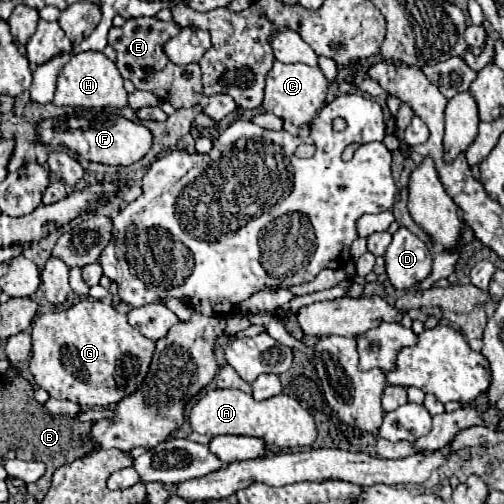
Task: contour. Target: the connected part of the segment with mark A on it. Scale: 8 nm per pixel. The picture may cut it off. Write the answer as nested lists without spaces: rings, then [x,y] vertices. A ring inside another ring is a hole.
[[[207,390],[199,402],[193,406],[189,416],[193,432],[219,436],[219,434],[239,434],[239,436],[257,436],[263,438],[267,446],[277,448],[299,448],[311,446],[317,438],[315,418],[305,410],[299,400],[285,394],[267,398],[263,402],[253,400],[253,396],[241,390]]]

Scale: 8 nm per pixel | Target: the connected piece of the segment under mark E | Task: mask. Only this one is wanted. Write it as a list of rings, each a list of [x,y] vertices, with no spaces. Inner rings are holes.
[[[145,16],[137,20],[127,20],[123,28],[111,28],[109,30],[109,44],[117,52],[119,72],[125,80],[131,80],[137,90],[145,90],[155,94],[159,100],[169,102],[173,108],[193,108],[201,104],[203,98],[203,82],[201,82],[201,70],[199,64],[189,66],[177,66],[173,64],[165,52],[163,44],[177,36],[179,26],[173,22],[163,22],[155,16]]]

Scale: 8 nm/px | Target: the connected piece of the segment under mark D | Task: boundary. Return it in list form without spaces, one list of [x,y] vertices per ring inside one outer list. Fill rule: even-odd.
[[[399,228],[393,234],[393,242],[383,258],[387,278],[397,290],[409,290],[431,274],[433,256],[427,244],[407,228]]]

